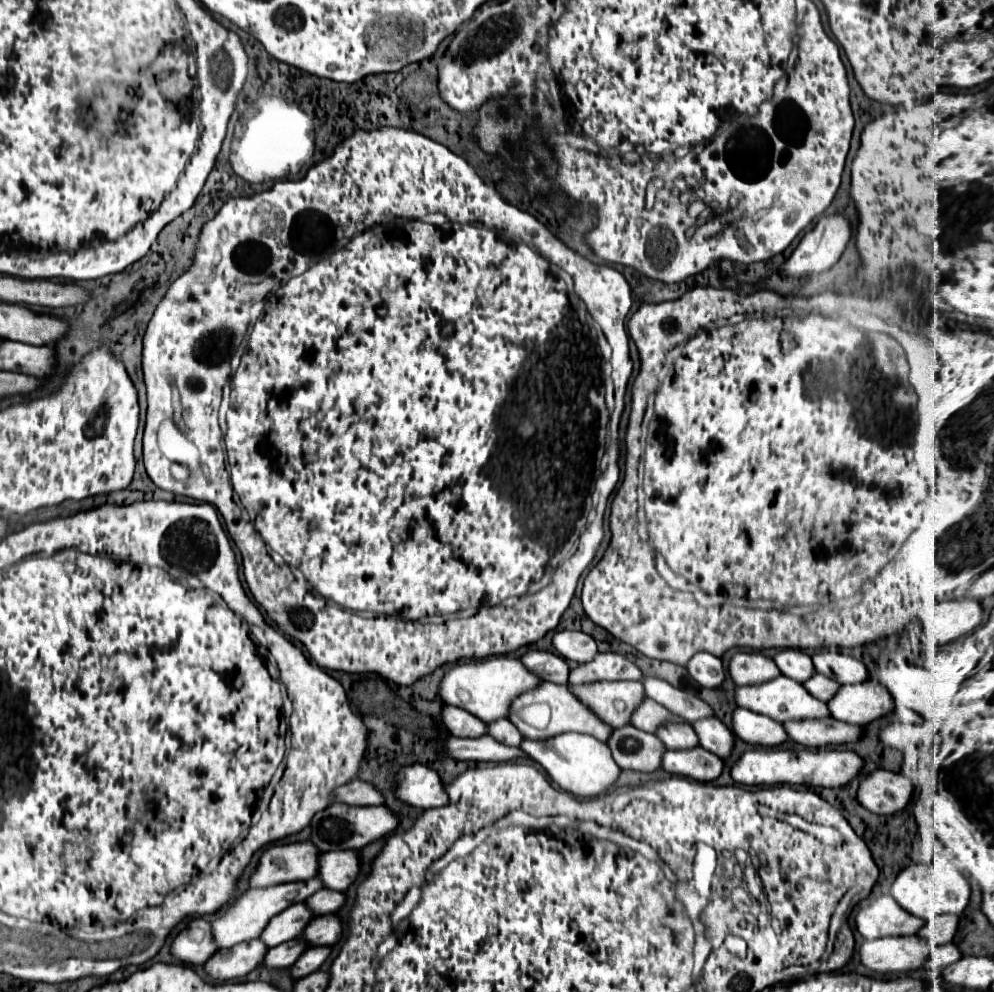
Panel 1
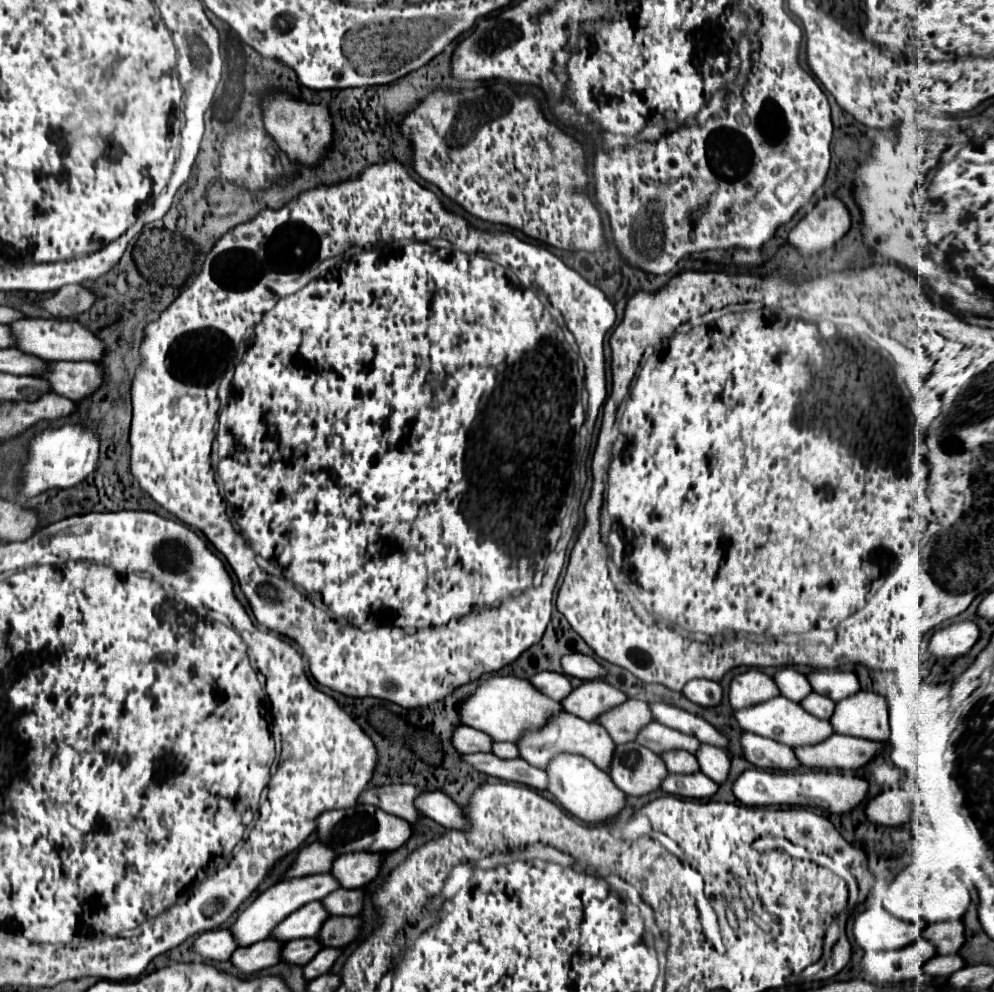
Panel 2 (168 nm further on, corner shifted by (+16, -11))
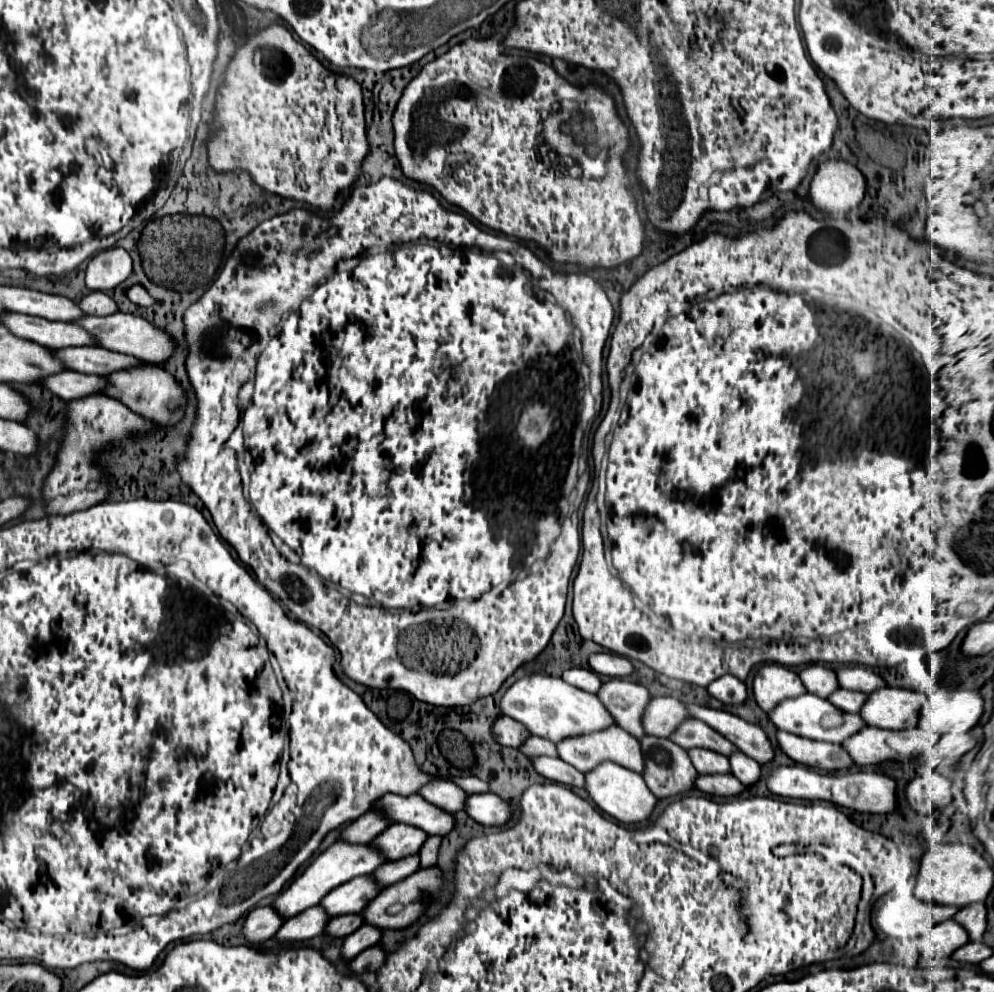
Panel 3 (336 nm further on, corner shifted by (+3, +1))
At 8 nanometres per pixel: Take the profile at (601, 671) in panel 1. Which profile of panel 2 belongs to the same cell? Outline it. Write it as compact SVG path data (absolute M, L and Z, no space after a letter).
M596 678L596 680L584 680L560 704L564 706L566 712L572 712L592 722L598 718L600 712L606 712L624 700L626 694L622 690L614 688L602 678Z

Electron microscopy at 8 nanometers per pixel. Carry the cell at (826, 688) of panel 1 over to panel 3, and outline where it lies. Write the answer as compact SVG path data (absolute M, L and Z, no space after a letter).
M835 690L831 696L829 696L829 702L837 708L841 708L843 712L853 712L857 714L861 710L861 706L867 702L867 694L863 692L851 692L851 690Z

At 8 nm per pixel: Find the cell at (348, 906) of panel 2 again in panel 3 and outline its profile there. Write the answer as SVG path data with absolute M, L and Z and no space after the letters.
M413 854L413 856L405 856L405 860L391 860L391 862L383 864L383 868L377 868L373 872L373 876L383 886L389 886L389 884L399 882L401 878L411 876L417 870L419 870L419 854Z

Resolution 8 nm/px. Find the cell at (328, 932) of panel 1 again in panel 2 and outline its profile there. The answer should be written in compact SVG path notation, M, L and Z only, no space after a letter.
M330 916L322 924L316 940L320 940L320 946L324 946L324 948L342 948L342 946L350 944L356 938L358 928L360 928L360 920L358 918L346 918L346 916L344 918L336 918L336 916Z

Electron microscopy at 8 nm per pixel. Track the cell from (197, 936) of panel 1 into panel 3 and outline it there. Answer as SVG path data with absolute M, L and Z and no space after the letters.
M257 906L249 912L245 924L243 924L243 936L251 944L265 942L275 936L275 932L283 926L285 918L273 908L273 906Z

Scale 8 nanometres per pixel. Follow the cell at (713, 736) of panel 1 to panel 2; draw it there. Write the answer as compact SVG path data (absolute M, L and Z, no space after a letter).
M700 744L696 750L696 760L700 764L700 770L712 778L716 784L722 784L728 778L730 772L730 760L724 748L710 746L710 744Z

